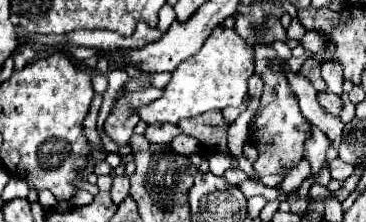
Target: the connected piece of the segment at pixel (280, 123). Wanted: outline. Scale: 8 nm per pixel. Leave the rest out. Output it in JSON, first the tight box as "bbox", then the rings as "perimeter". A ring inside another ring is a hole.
{"bbox":[249,43,313,187],"perimeter":[[[261,43],[255,45],[253,49],[255,49],[255,73],[263,79],[263,85],[265,85],[259,99],[259,109],[251,119],[253,129],[257,129],[257,141],[253,141],[253,137],[249,141],[259,151],[259,157],[253,163],[253,169],[255,169],[257,181],[261,181],[267,187],[277,187],[285,179],[285,175],[291,169],[295,169],[303,159],[303,151],[305,151],[303,145],[311,137],[313,125],[303,117],[299,109],[299,99],[291,91],[283,67],[279,63],[273,63],[277,59],[275,49],[271,45],[261,45]]]}

